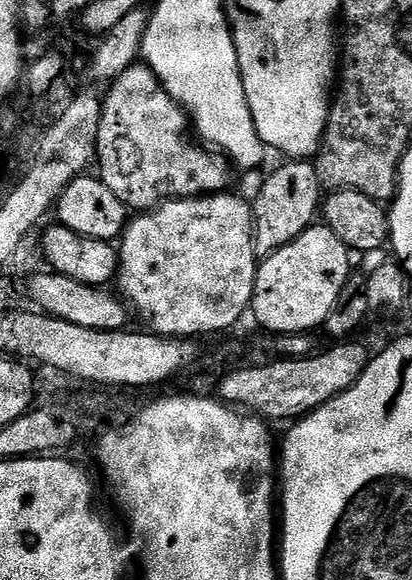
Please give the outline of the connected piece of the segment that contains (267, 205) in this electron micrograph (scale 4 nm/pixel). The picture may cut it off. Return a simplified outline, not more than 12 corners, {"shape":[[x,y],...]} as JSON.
{"shape":[[286,161],[252,199],[254,253],[271,255],[315,222],[310,161]]}

